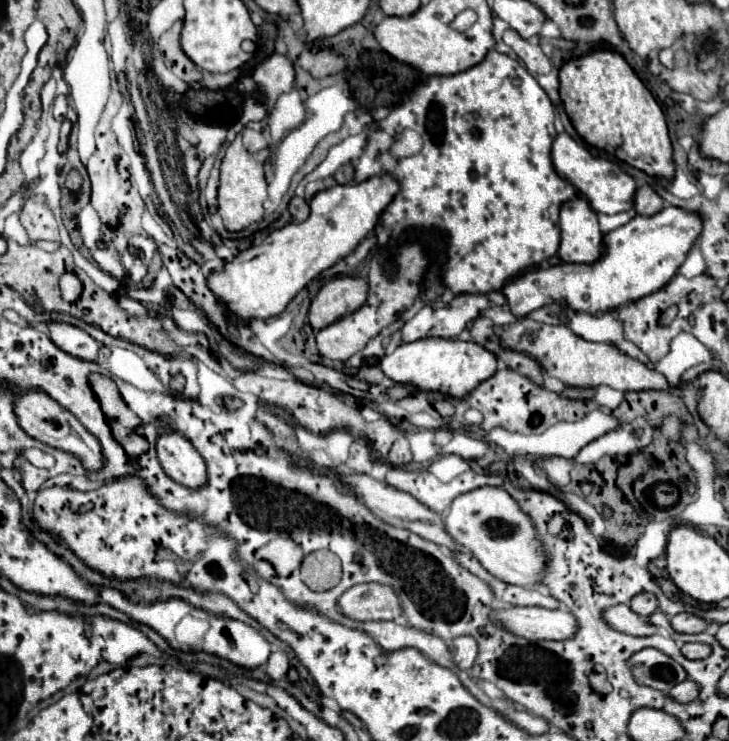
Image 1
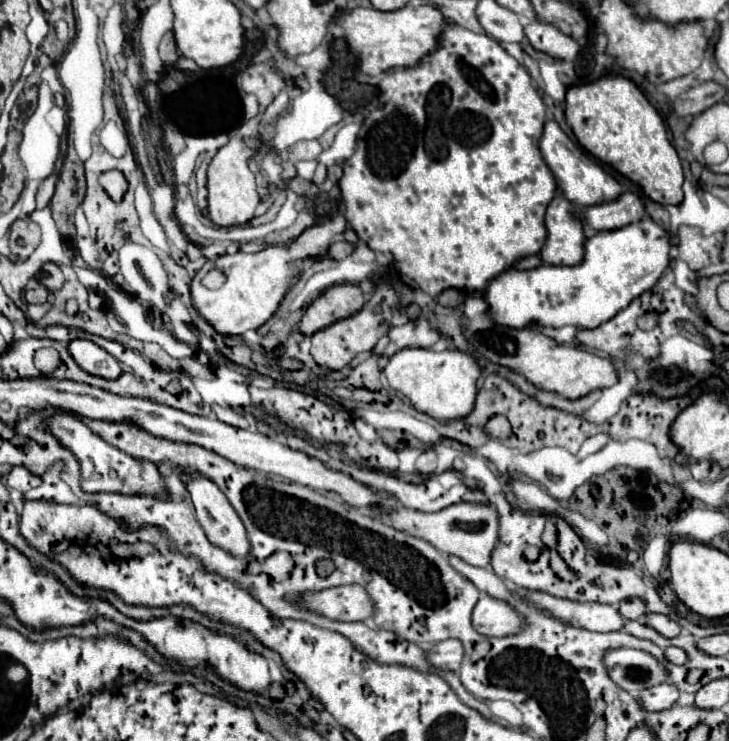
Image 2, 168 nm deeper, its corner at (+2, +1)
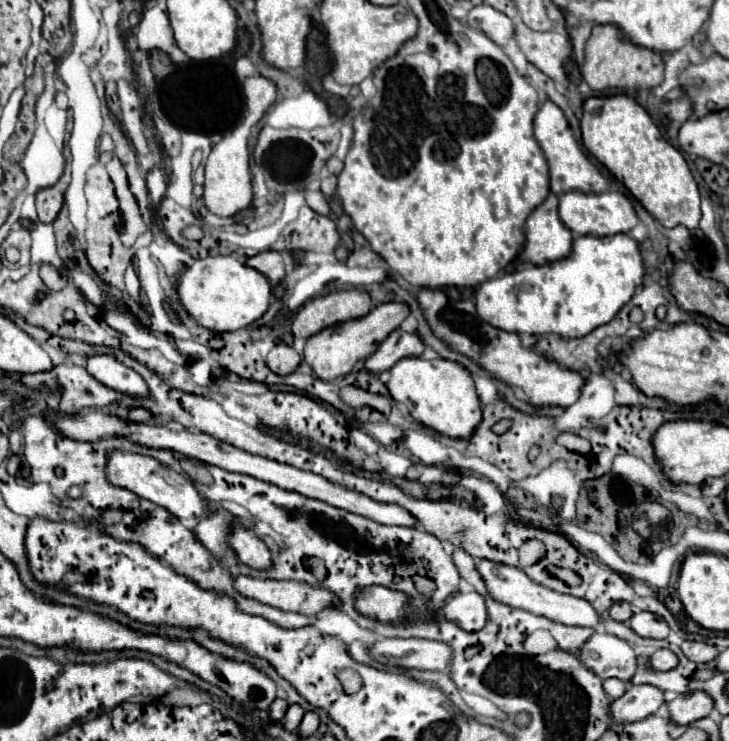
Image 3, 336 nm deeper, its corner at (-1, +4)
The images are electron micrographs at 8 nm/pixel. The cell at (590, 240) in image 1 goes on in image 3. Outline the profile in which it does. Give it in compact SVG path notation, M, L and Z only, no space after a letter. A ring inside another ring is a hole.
M550 193L546 201L526 221L526 243L516 263L504 271L516 269L518 263L544 265L544 261L558 261L572 253L572 231L560 221L558 195Z

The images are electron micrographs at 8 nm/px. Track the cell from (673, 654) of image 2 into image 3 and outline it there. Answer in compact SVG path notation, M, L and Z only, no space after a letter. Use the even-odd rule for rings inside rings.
M658 649L654 655L650 655L650 667L656 671L668 671L674 669L676 665L678 665L678 657L670 649Z

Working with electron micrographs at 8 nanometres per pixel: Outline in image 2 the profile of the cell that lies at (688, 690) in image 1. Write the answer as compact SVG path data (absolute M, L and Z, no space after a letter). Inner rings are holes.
M665 682L665 684L659 684L659 686L647 688L645 692L639 692L637 702L647 712L661 712L661 710L671 708L677 698L679 698L679 690L673 684Z

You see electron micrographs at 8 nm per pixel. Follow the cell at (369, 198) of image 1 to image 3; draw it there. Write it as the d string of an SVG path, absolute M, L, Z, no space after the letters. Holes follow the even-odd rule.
M218 255L198 259L192 267L188 267L188 271L180 279L178 295L196 323L216 333L224 333L248 327L256 319L260 319L270 307L272 287L264 273L248 267L232 255Z

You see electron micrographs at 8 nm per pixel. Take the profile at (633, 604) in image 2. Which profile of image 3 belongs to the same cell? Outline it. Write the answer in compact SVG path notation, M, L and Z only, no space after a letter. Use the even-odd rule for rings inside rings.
M618 601L616 605L612 605L612 607L608 609L608 615L610 615L612 619L616 619L616 621L630 621L634 613L632 613L632 605L630 605L630 603Z

